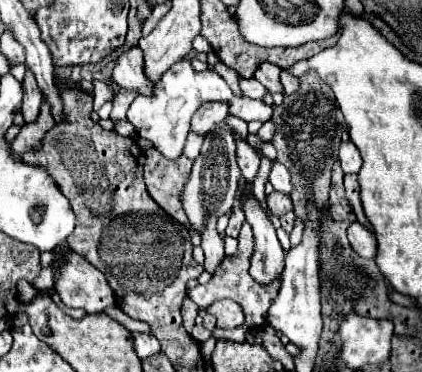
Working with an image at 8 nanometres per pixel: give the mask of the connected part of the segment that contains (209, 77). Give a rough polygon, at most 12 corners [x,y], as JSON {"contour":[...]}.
{"contour":[[181,60],[128,110],[165,158],[183,154],[191,116],[225,102],[245,122],[273,108],[237,96],[215,70]]}

